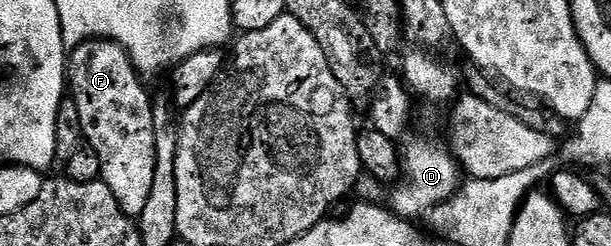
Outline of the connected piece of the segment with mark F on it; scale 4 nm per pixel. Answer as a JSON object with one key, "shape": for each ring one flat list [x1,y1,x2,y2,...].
{"shape":[[87,40,81,46,70,49,69,59,67,62,67,74,69,77,69,96,70,99,77,102,77,110,81,113,81,130,83,131,83,139,97,154,97,158,101,158,101,179,105,186,109,186,109,190,113,190,113,198,117,198,117,202,121,206,121,210,126,216,138,218,141,210,145,210,149,193,153,187,153,170,155,169,155,131,153,130,153,100,147,97,147,92,143,89,140,73,136,72,133,62,129,58,129,54,120,46,114,44,112,40]]}

